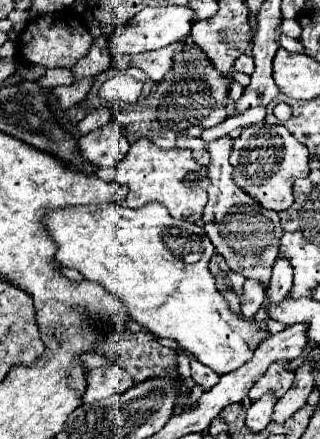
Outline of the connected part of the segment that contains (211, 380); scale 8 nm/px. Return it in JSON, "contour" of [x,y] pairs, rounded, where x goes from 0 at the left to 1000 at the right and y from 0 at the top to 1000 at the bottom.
{"contour":[[[613,815],[594,820],[594,838],[600,838],[600,866],[606,866],[619,879],[631,879],[638,893],[650,893],[650,888],[656,888],[663,879],[675,879],[681,866],[688,866],[688,856],[669,852],[669,843],[644,838],[644,834],[625,829]]]}

